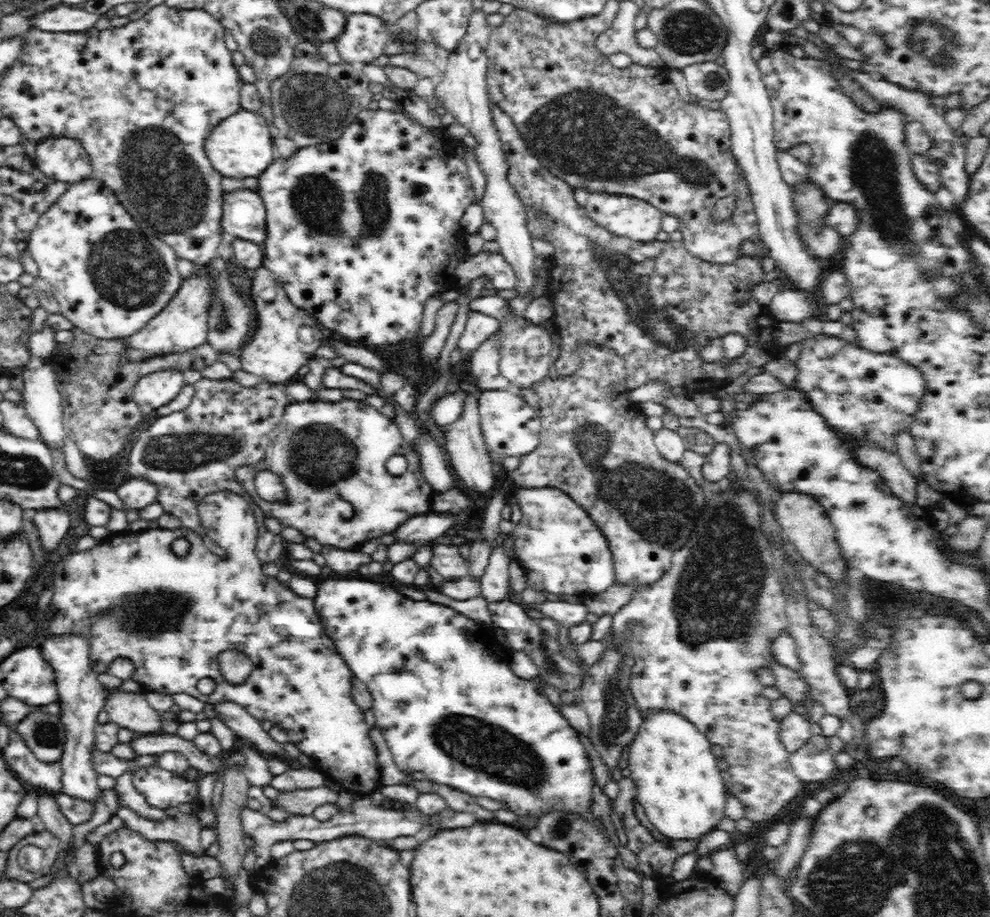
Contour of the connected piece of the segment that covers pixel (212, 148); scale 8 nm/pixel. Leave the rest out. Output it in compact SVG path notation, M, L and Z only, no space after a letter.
M243 107L228 115L228 118L224 118L212 129L205 140L205 151L212 166L221 172L222 176L238 179L246 176L256 177L256 174L260 174L277 154L268 120L260 111L252 112Z

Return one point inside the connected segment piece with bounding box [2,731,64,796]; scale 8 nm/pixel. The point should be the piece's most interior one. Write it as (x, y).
(40, 777)

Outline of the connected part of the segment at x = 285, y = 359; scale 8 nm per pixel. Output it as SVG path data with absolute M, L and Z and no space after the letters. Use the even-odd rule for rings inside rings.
M264 266L256 269L256 274L252 278L252 294L245 292L248 298L254 300L254 318L258 323L258 327L254 330L252 338L244 344L244 350L238 352L241 360L241 368L263 378L263 380L273 381L276 383L286 382L293 377L297 377L298 369L304 366L312 356L318 344L310 342L305 344L300 342L298 336L299 329L304 326L319 328L323 330L320 320L306 310L296 307L292 303L292 299L288 297L287 291L282 287L282 283L278 281L268 268ZM265 287L276 287L276 298L272 302L264 302L260 298L259 293Z

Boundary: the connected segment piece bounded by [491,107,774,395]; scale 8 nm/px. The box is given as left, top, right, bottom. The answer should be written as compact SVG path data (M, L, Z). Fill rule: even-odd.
M492 107L493 125L498 133L500 151L504 155L506 172L504 179L514 189L516 197L524 209L524 224L534 238L544 239L552 245L554 262L558 270L550 270L552 284L550 292L554 294L554 321L558 324L560 336L560 355L555 361L555 369L560 376L572 375L579 370L581 353L588 346L604 346L612 349L622 363L622 386L627 389L642 385L666 383L684 387L688 395L698 391L715 391L750 368L763 365L770 359L768 348L774 339L774 326L766 322L769 319L767 307L758 305L747 294L747 285L758 283L764 276L760 260L752 257L737 257L728 263L705 262L696 258L682 241L636 242L628 237L612 234L597 225L574 198L572 187L552 173L545 173L540 161L530 154L524 141L516 132L510 117L497 107ZM576 286L576 302L568 296L568 290ZM740 334L746 338L748 349L744 354L732 360L734 366L726 370L720 363L705 363L698 357L698 350L712 338Z

